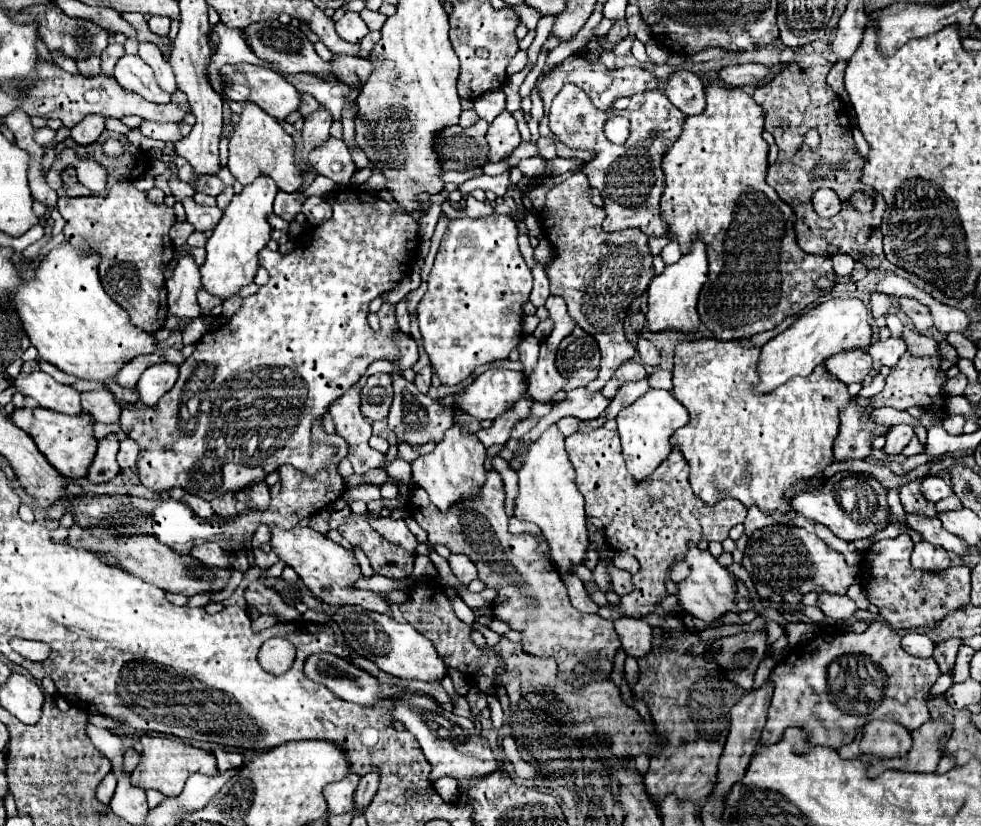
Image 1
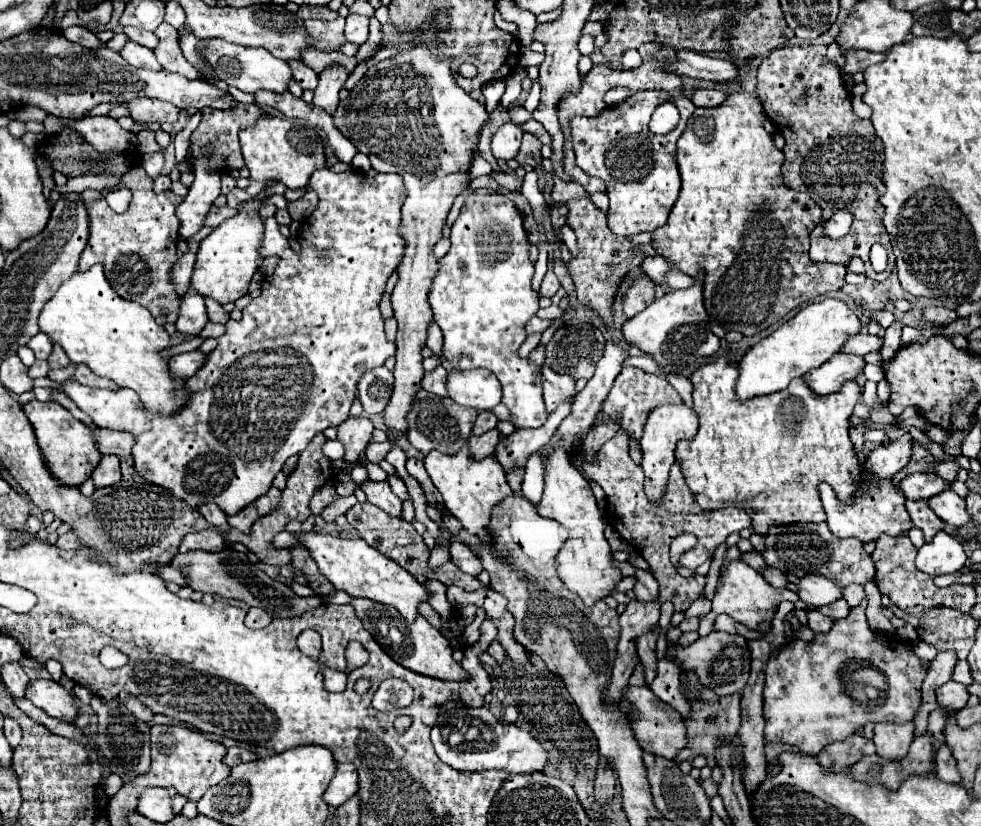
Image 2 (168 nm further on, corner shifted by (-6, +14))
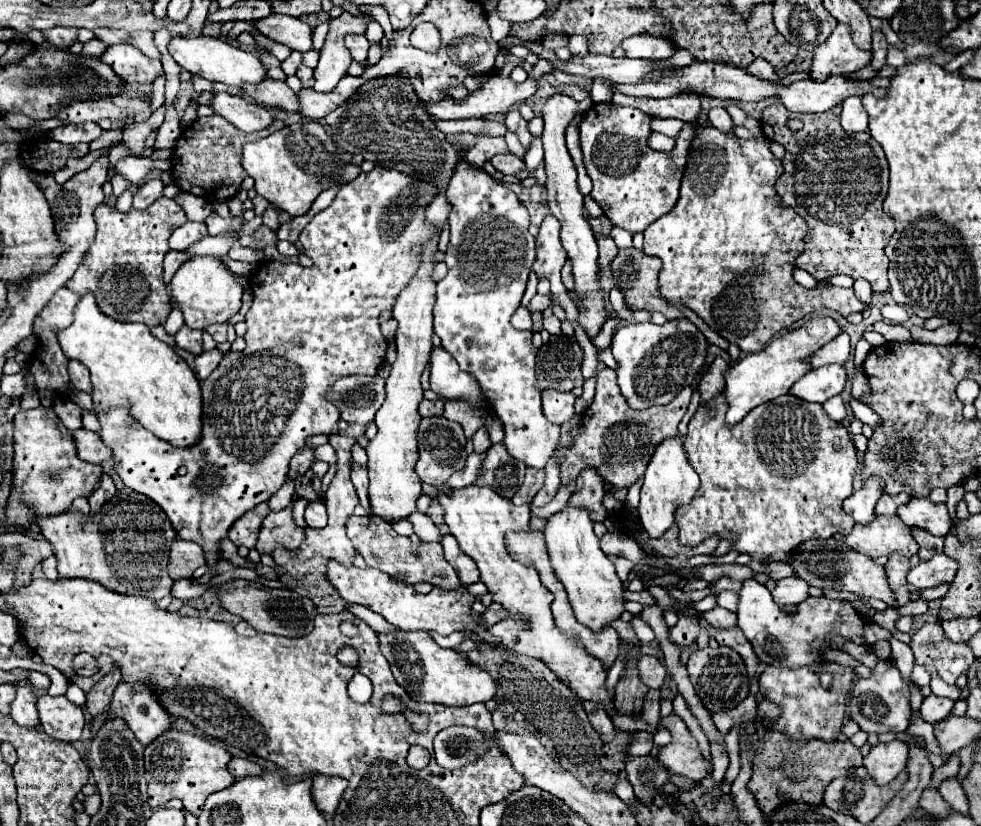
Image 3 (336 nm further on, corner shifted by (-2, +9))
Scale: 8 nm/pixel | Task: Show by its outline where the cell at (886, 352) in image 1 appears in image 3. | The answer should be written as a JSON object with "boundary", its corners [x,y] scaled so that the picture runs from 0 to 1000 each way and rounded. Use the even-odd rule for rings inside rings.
{"boundary":[[[857,402],[851,412],[841,416],[837,424],[833,424],[827,431],[829,446],[835,446],[839,441],[861,441],[867,431],[867,416],[865,416],[865,404]]]}

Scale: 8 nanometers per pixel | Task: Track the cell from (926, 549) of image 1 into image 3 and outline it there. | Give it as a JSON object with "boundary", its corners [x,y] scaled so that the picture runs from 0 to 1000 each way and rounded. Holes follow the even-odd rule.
{"boundary":[[[953,671],[949,678],[935,683],[925,695],[925,702],[927,707],[941,714],[955,709],[959,705],[971,705],[973,692],[976,692],[976,680],[971,680],[971,676],[967,676],[965,671]]]}

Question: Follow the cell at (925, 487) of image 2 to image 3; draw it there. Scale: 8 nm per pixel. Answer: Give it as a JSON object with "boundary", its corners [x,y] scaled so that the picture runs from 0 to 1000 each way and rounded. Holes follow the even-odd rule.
{"boundary":[[[918,596],[918,598],[914,598],[914,600],[900,598],[900,600],[896,603],[894,613],[892,613],[892,622],[904,622],[904,625],[910,625],[910,622],[914,620],[914,615],[916,615],[918,610],[927,608],[927,605],[929,605],[929,600],[923,598],[923,596]]]}

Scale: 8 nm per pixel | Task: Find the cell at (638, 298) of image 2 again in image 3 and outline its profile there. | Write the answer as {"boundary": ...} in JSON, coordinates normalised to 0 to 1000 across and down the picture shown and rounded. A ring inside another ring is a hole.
{"boundary":[[[631,303],[629,312],[623,320],[627,346],[633,351],[641,373],[651,375],[672,375],[678,383],[686,380],[686,370],[672,358],[670,332],[674,317],[666,310],[660,310],[655,303]]]}

